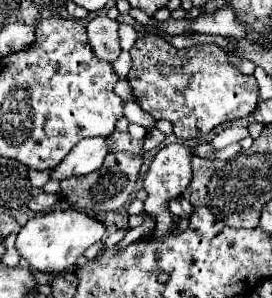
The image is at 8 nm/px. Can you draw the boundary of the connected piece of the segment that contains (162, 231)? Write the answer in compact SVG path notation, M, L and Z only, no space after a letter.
M173 143L167 145L163 149L159 149L149 165L149 171L145 175L143 181L143 189L147 191L147 201L145 201L145 211L149 215L155 215L157 219L157 227L153 231L155 239L167 237L173 231L173 219L171 219L171 211L169 211L169 199L173 199L175 195L181 195L183 189L189 185L191 181L191 159L193 159L193 151L183 145L183 143Z

